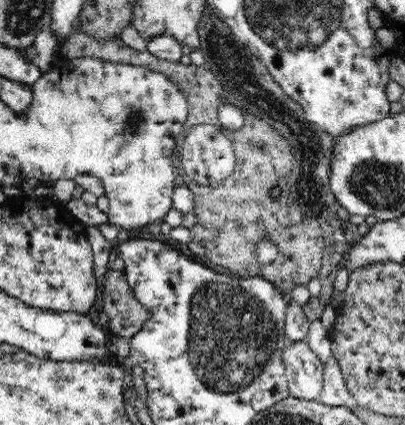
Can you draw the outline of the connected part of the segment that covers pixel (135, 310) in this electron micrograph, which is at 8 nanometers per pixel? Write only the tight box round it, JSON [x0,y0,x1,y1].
[102,269,152,340]

